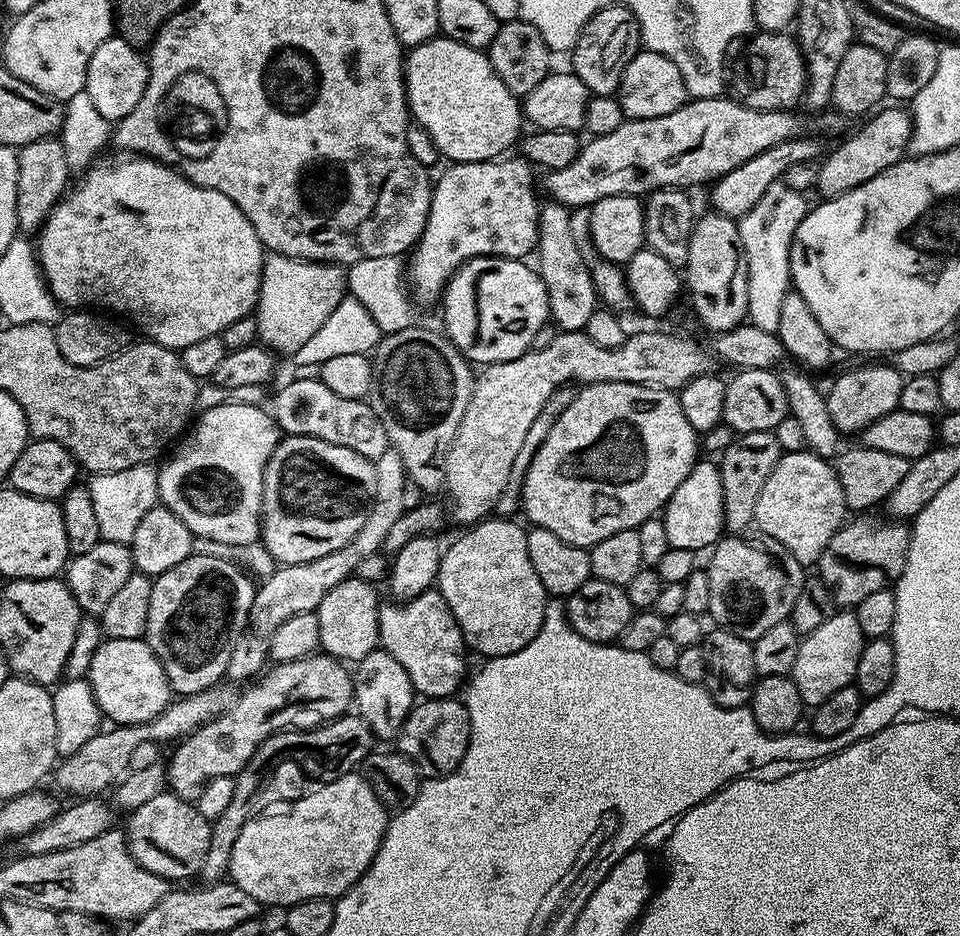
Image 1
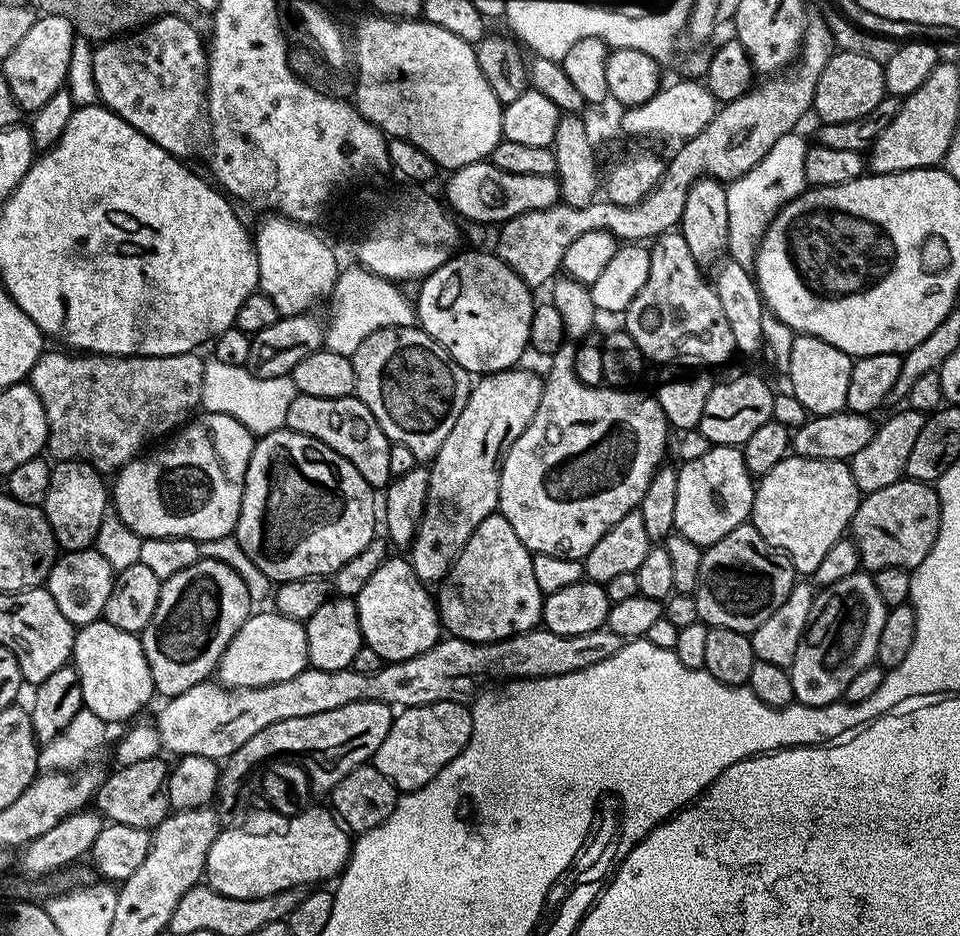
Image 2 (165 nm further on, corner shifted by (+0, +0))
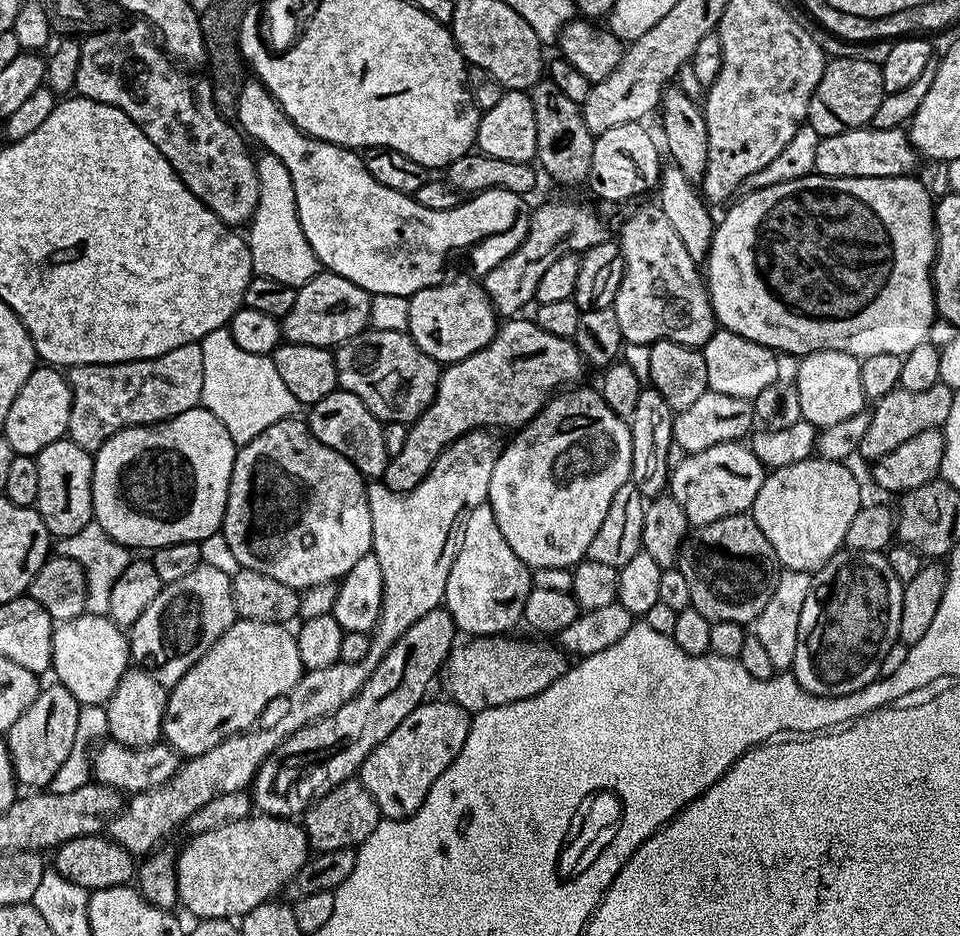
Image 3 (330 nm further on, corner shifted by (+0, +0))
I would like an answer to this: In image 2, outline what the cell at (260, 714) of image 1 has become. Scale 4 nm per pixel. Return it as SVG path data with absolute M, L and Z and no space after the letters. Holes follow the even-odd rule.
M153 758L125 764L117 769L113 776L112 773L107 775L103 783L100 784L94 801L95 811L99 812L105 821L113 824L155 829L166 817L162 810L166 808L169 765L167 763L164 765L160 758Z

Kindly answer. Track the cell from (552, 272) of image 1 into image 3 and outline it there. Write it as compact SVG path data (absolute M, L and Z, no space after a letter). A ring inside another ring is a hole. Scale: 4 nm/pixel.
M576 386L571 390L564 390L568 392L561 391L553 395L540 413L519 429L509 444L503 445L498 462L494 462L494 474L490 477L490 490L486 502L494 510L494 518L498 518L498 530L502 530L506 542L510 542L510 550L514 550L514 554L518 554L518 558L522 558L522 562L532 570L572 568L585 559L590 542L594 542L594 534L598 534L598 526L602 526L602 518L606 518L606 510L610 510L610 501L613 500L614 494L618 494L618 490L622 490L622 486L629 483L632 478L632 429L629 421L614 414L614 410L610 410L610 406L606 406L606 402L600 397L599 391L592 389L591 392L588 388L580 387Z

